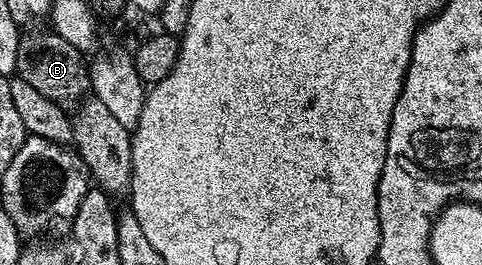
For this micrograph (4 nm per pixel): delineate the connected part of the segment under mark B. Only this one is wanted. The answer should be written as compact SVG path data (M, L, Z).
M54 31L34 32L31 36L26 34L22 36L18 47L16 76L17 79L28 82L32 90L44 94L44 98L56 102L56 106L70 110L79 102L85 101L91 91L90 69L87 61L82 61L82 58L84 58L83 53L76 46L69 45Z

